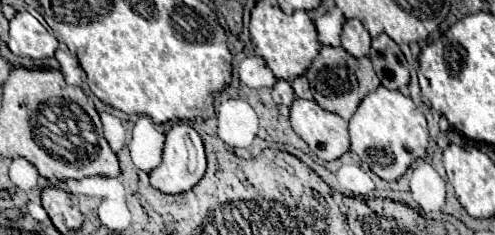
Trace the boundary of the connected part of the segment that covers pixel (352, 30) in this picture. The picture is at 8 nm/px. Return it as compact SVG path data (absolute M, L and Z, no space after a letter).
M345 20L343 32L341 32L341 46L355 58L369 56L371 38L361 20Z

